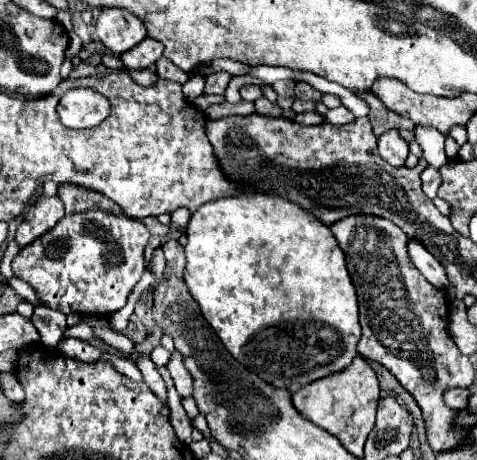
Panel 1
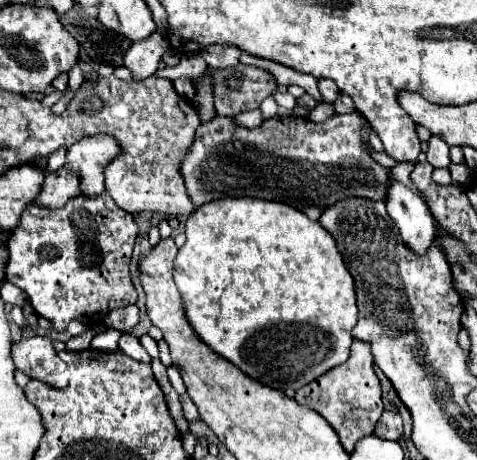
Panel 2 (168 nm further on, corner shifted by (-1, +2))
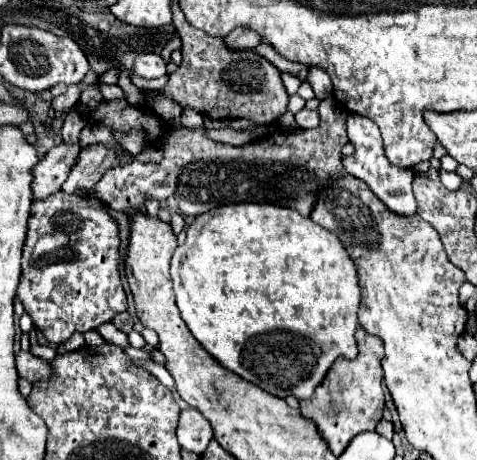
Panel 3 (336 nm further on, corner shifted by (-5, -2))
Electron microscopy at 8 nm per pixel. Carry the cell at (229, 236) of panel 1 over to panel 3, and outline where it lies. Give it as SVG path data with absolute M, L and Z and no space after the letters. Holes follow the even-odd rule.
M233 203L233 205L221 205L217 209L211 209L209 213L197 215L195 221L187 229L187 241L175 249L171 259L171 279L177 295L177 307L181 311L183 321L187 323L193 337L229 371L237 373L245 381L265 389L271 395L287 397L293 395L297 399L307 399L313 395L315 387L323 381L325 373L331 369L335 359L355 359L357 357L357 343L355 343L355 331L357 331L357 313L359 313L359 283L357 283L357 271L353 261L349 259L343 243L337 239L335 233L323 229L321 225L313 223L311 219L301 217L295 209L285 209L281 205L265 205L265 203Z

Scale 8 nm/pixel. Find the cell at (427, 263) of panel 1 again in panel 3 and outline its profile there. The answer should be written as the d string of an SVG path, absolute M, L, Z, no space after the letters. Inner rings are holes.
M357 129L357 133L349 133L349 141L355 147L355 153L351 157L343 157L343 165L349 175L365 181L369 189L397 215L409 215L415 217L417 213L417 201L411 191L411 181L413 181L413 171L411 169L401 169L389 163L389 159L383 153L383 141L381 133L373 133L373 129Z

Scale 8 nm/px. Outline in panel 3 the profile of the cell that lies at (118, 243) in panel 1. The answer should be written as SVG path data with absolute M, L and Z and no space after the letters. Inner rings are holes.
M63 191L49 195L47 199L33 201L29 215L27 239L23 245L23 261L21 261L21 281L17 289L17 297L21 299L25 311L45 335L47 341L59 345L67 341L73 333L87 333L97 329L99 325L111 321L117 313L127 311L127 293L121 283L121 255L119 255L119 225L109 215L109 209L103 201L93 195L79 197L67 195Z

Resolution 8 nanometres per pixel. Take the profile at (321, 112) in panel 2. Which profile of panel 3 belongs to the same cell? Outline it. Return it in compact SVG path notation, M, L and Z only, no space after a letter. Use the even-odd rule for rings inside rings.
M301 109L301 111L295 115L295 121L297 121L299 127L309 129L309 127L317 127L317 125L319 125L319 115L317 115L317 111Z

